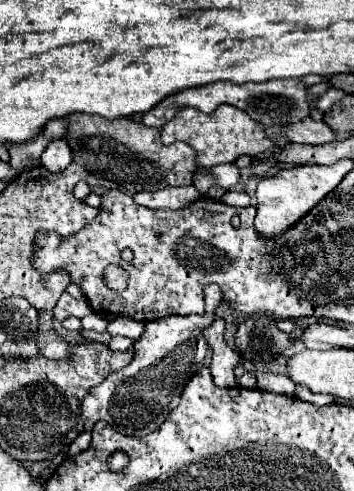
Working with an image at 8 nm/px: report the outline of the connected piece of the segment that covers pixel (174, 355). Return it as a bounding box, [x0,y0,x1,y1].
[81,283,223,438]

